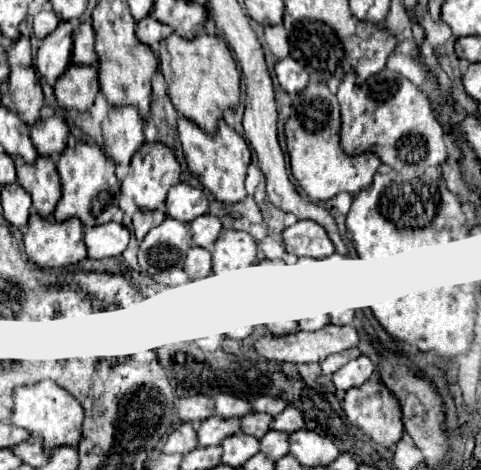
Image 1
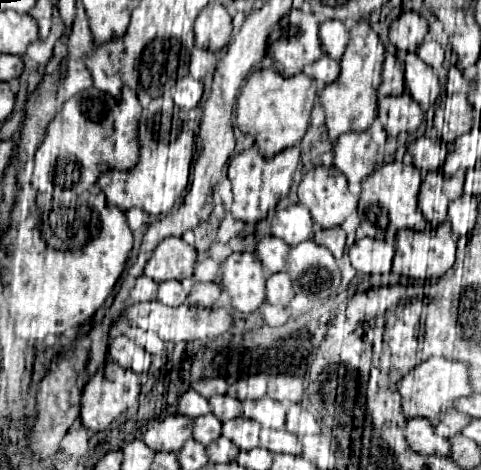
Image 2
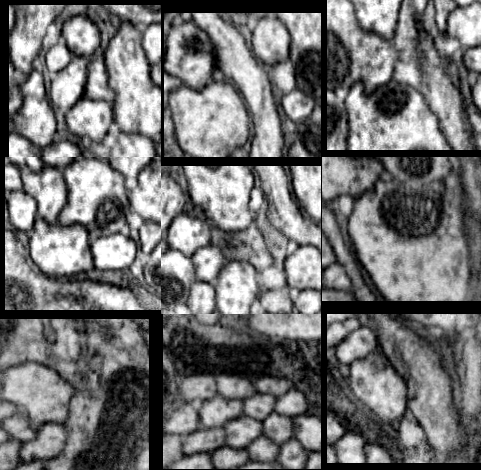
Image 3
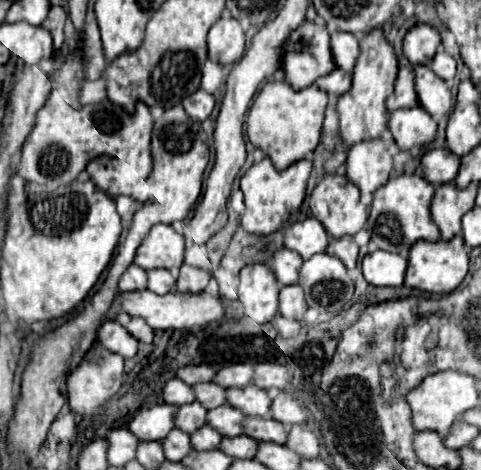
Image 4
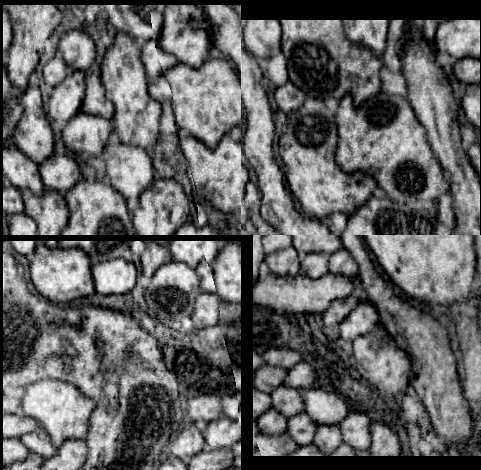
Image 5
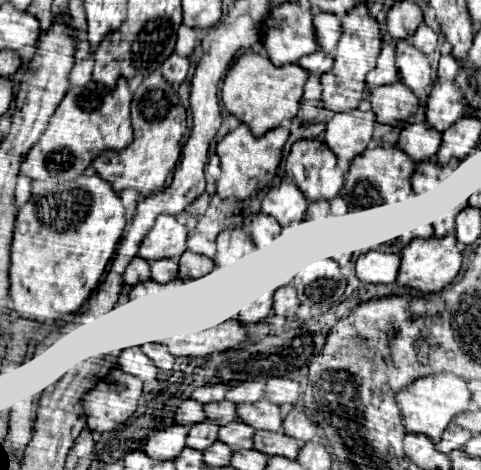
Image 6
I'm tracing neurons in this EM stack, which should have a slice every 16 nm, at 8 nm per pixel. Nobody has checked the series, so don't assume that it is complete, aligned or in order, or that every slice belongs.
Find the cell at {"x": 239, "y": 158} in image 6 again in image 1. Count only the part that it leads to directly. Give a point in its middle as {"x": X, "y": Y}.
{"x": 220, "y": 164}

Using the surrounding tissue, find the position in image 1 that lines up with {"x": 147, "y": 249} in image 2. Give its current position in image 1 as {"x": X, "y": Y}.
{"x": 330, "y": 230}

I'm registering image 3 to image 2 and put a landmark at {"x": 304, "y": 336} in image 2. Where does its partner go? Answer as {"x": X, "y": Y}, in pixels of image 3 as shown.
{"x": 179, "y": 335}

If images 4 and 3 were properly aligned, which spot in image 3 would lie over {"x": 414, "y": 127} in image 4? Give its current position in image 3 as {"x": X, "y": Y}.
{"x": 88, "y": 119}

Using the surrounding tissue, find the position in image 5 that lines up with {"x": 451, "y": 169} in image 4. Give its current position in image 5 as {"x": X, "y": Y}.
{"x": 48, "y": 175}

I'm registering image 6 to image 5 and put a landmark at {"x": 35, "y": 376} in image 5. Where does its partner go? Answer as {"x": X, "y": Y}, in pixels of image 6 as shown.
{"x": 458, "y": 369}

